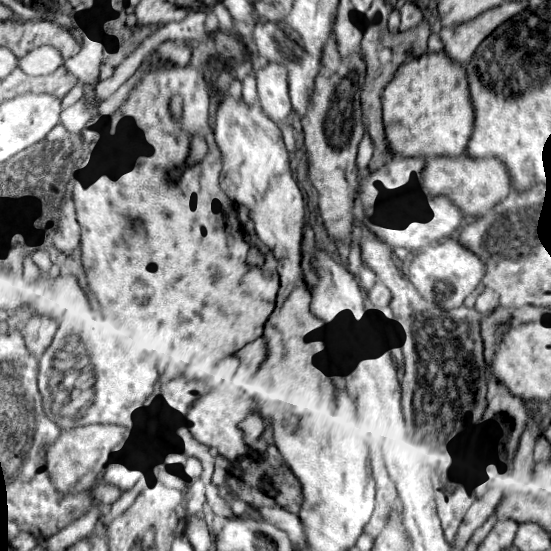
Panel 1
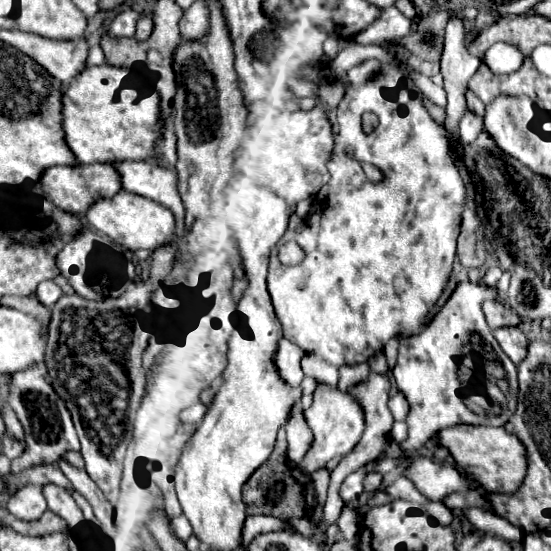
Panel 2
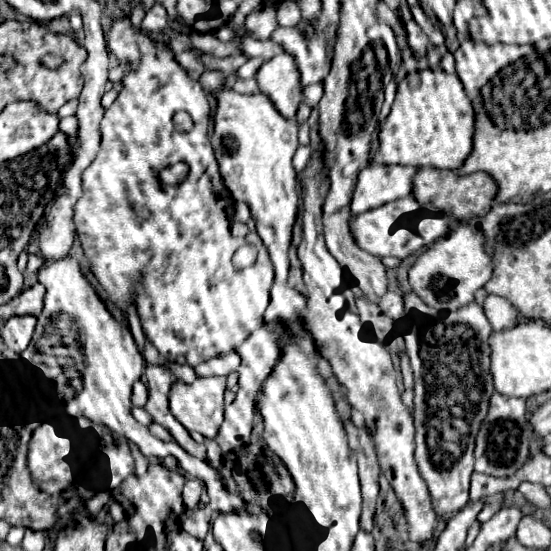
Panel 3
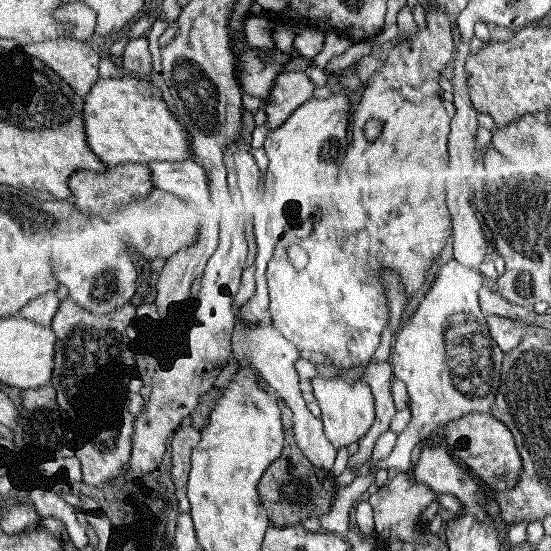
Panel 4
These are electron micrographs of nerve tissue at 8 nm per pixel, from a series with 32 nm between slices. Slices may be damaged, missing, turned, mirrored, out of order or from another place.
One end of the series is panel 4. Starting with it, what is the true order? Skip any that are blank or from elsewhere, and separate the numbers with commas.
4, 3, 2, 1

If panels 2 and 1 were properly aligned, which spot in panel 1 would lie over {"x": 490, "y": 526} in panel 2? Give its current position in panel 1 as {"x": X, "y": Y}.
{"x": 80, "y": 529}

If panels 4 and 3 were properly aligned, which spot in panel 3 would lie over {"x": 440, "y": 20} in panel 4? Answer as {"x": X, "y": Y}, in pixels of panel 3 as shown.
{"x": 119, "y": 13}

